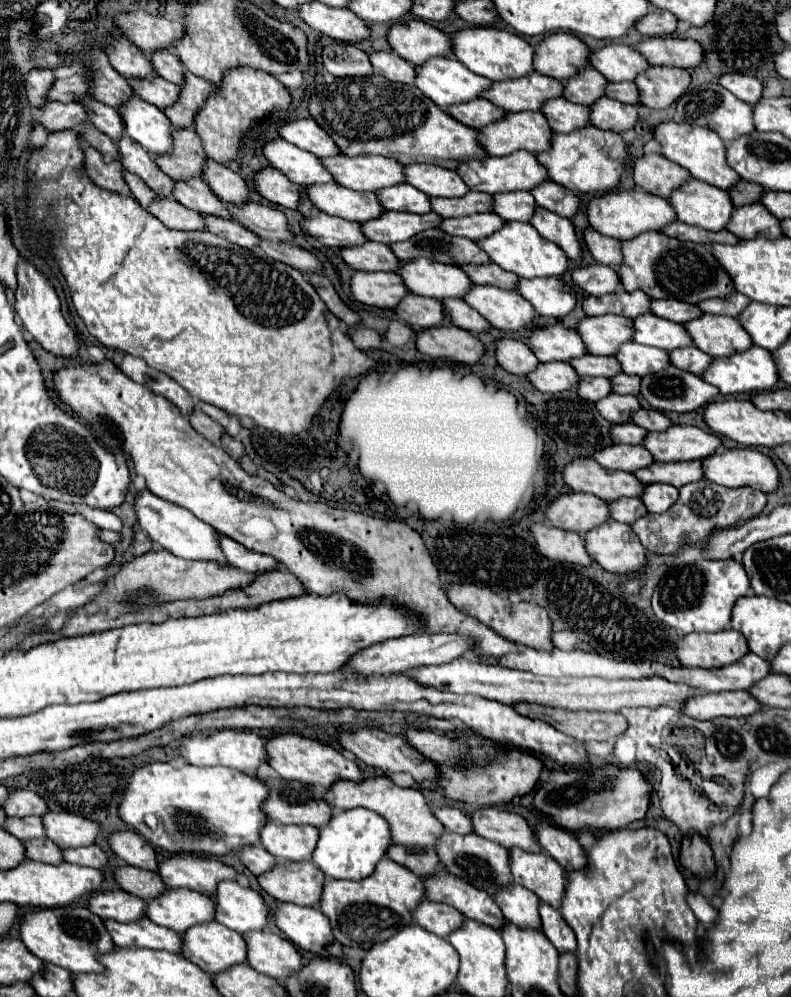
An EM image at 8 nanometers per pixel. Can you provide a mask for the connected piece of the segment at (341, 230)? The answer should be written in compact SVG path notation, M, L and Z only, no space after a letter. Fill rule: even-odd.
M326 213L306 217L300 227L306 235L318 239L326 247L352 247L366 241L366 237L360 237L360 223L344 221Z

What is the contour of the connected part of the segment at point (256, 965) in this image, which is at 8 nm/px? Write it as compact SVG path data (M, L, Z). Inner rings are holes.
M248 931L242 935L246 941L246 961L258 973L284 981L288 973L296 973L304 959L294 945L270 931Z

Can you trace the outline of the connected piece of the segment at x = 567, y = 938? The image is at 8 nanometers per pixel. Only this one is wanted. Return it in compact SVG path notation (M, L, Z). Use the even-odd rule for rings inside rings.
M540 901L540 921L542 921L542 933L552 941L552 945L560 953L576 951L576 937L574 937L570 925L560 917L558 909Z

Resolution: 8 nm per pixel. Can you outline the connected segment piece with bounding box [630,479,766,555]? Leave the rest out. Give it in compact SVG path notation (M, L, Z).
M706 479L698 483L682 485L678 491L680 491L680 497L668 511L648 513L646 517L640 517L638 521L630 525L632 531L638 535L640 543L644 545L644 549L652 553L670 555L678 551L682 545L704 541L712 531L734 527L738 525L740 519L750 519L750 517L760 515L760 511L766 505L766 493L758 489L752 489L752 487L730 489L730 487L722 487Z

